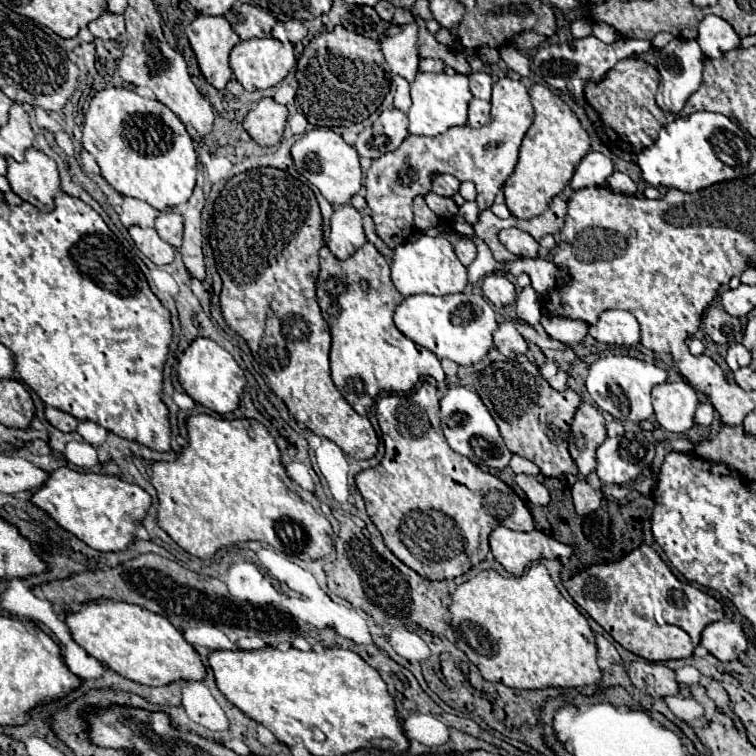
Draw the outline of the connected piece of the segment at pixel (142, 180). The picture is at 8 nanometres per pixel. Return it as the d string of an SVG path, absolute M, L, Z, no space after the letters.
M104 88L100 90L84 114L84 130L82 130L82 146L96 158L104 180L114 186L120 194L138 198L148 202L156 210L168 210L180 204L186 204L192 196L198 176L198 160L196 148L186 132L184 124L176 118L176 114L162 106L158 100L142 98L134 90L128 88Z

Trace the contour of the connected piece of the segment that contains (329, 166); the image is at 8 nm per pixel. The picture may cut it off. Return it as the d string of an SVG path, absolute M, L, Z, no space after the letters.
M314 128L306 132L300 140L294 142L292 160L294 160L294 168L310 184L314 184L320 190L320 194L334 206L342 206L350 202L350 198L362 188L362 168L356 150L350 144L346 144L340 134L332 130Z

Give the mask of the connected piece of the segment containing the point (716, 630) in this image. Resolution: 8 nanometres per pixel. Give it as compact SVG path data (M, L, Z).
M722 618L704 628L700 644L718 660L728 662L746 652L748 638L740 624L732 622L730 618Z

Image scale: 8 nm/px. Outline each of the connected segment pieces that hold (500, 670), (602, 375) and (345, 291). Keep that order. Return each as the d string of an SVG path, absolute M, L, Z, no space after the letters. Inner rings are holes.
M534 564L528 568L528 572L524 576L502 576L498 574L496 570L482 570L478 576L466 580L464 584L460 584L454 594L450 596L450 616L452 616L452 632L454 632L454 646L458 650L462 650L466 654L466 658L480 670L482 678L488 680L488 682L500 682L500 684L506 684L506 686L512 686L512 688L528 688L528 690L536 690L536 688L546 688L546 686L560 686L560 688L576 688L576 686L588 686L588 684L598 684L600 682L600 668L596 664L596 642L594 642L594 632L590 630L586 618L578 612L578 608L574 604L570 604L560 592L558 588L554 586L548 570L542 566L542 564Z
M606 356L596 360L590 366L586 388L592 400L602 410L612 414L616 420L630 420L634 424L640 424L642 420L648 420L654 414L652 402L650 402L652 388L664 382L666 382L666 372L654 364L648 364L638 358L630 358L630 356Z
M366 242L362 248L356 250L348 260L338 260L332 252L322 246L320 250L320 274L316 280L316 296L322 310L322 316L332 332L332 352L330 352L330 366L332 366L332 380L338 392L346 398L346 402L358 412L366 414L370 404L380 392L408 392L420 380L420 376L434 376L438 382L444 380L444 370L438 358L428 352L426 348L408 340L392 320L394 308L402 302L402 294L394 288L390 280L390 264L388 260L376 252L376 248ZM366 278L370 282L370 292L360 290L360 280Z

